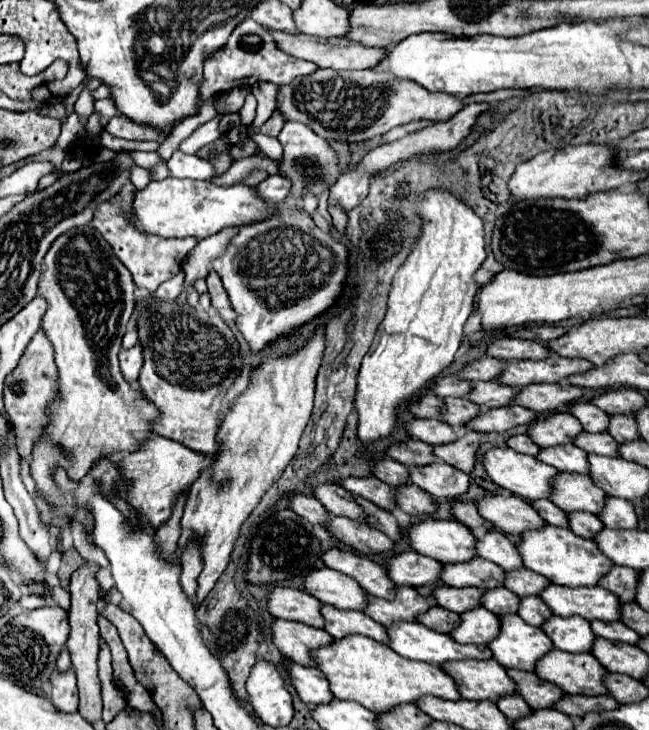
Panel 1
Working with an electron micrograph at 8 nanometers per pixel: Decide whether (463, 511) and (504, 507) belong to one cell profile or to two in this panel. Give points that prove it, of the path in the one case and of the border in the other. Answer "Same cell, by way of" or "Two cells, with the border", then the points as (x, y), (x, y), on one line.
Two cells, with the border (474, 502), (475, 505), (478, 507), (480, 514), (487, 521), (489, 521), (489, 523), (494, 524), (495, 529)

